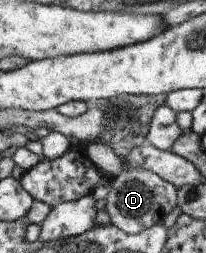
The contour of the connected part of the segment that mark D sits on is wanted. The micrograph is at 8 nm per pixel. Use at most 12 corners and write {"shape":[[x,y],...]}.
{"shape":[[128,168],[104,209],[140,234],[178,206],[177,186],[153,170]]}

